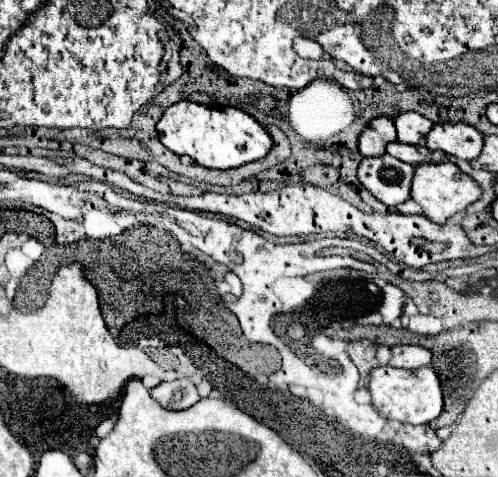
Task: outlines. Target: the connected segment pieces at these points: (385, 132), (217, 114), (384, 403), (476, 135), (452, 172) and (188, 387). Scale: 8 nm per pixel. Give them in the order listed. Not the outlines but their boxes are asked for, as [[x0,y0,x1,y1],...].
[[358,116,396,156],[158,102,272,170],[368,366,444,424],[424,122,482,160],[412,160,480,224],[150,378,200,410]]

